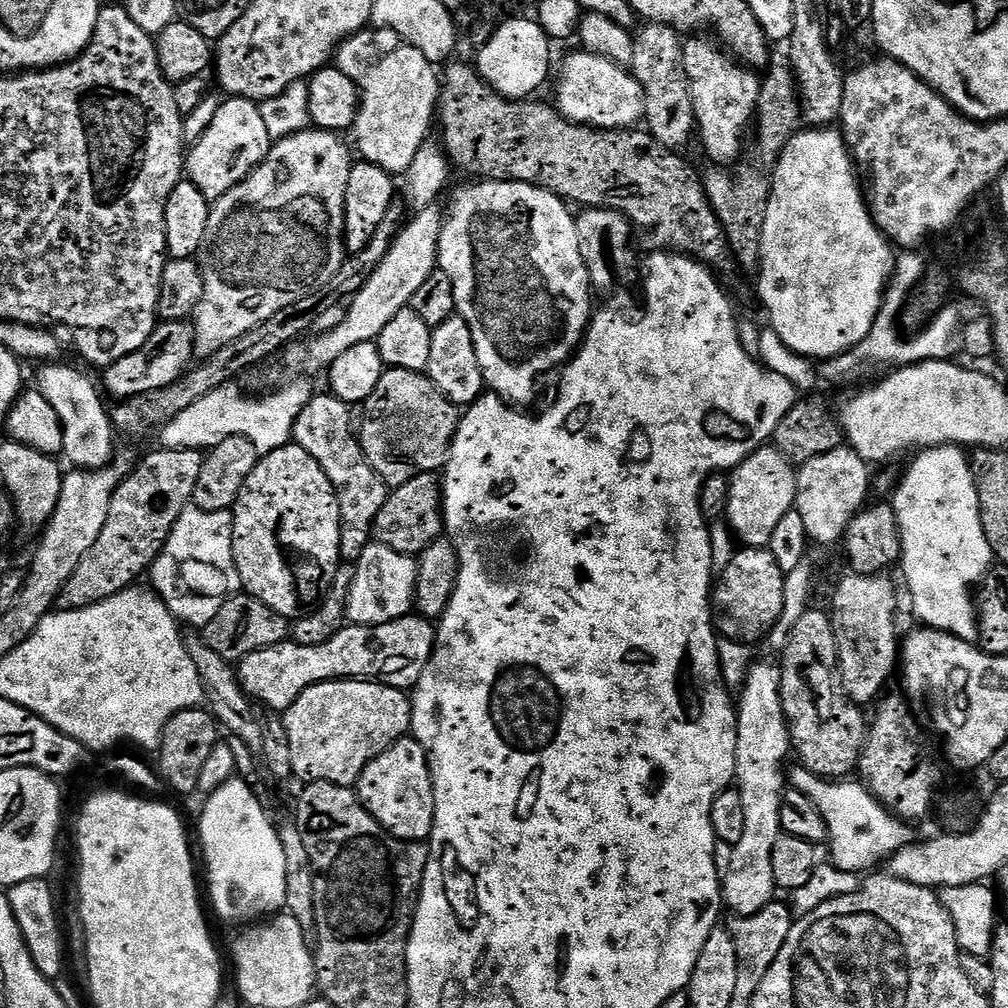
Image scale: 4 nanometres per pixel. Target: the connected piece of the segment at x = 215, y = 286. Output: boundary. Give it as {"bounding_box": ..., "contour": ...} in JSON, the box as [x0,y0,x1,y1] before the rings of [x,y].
{"bounding_box":[194,130,354,358],"contour":[[[305,130],[296,132],[292,136],[283,136],[282,139],[273,143],[268,150],[268,157],[246,179],[238,182],[226,195],[219,196],[209,207],[206,234],[202,234],[202,242],[198,253],[203,292],[194,309],[194,319],[196,318],[196,328],[194,324],[194,352],[197,357],[205,358],[214,354],[216,350],[222,349],[222,346],[226,346],[228,342],[233,342],[242,334],[246,334],[248,330],[253,329],[254,326],[265,322],[266,318],[278,314],[278,310],[283,310],[286,306],[298,302],[303,296],[313,292],[325,280],[330,279],[344,265],[346,259],[344,203],[346,202],[346,182],[350,178],[354,156],[350,148],[350,153],[348,153],[347,146],[339,140],[340,138],[337,133],[323,130]]]}

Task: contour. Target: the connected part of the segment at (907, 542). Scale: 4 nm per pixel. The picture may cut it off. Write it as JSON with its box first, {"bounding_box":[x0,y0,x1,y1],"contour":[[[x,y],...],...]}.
{"bounding_box":[890,444,994,642],"contour":[[[955,444],[923,449],[909,466],[908,473],[899,477],[890,503],[900,531],[898,568],[904,571],[908,600],[912,603],[913,614],[920,619],[917,621],[925,628],[935,628],[937,632],[948,632],[960,640],[972,642],[978,636],[978,608],[974,596],[972,600],[972,587],[983,578],[988,566],[993,565],[994,557],[982,530],[974,468],[968,465],[963,454]]]}

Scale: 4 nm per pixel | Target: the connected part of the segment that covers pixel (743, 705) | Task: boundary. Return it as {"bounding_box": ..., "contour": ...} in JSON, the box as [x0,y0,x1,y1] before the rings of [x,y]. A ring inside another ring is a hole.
{"bounding_box":[722,663,790,917],"contour":[[[753,663],[748,669],[742,687],[739,689],[740,700],[735,705],[736,713],[736,774],[735,787],[740,793],[744,825],[742,838],[731,845],[732,857],[728,860],[728,869],[722,872],[722,900],[725,905],[733,908],[737,917],[753,915],[773,902],[778,889],[774,882],[770,866],[770,850],[774,850],[774,842],[782,835],[780,827],[780,799],[786,791],[786,768],[784,759],[790,756],[790,725],[784,716],[784,707],[780,701],[780,669],[775,663]]]}

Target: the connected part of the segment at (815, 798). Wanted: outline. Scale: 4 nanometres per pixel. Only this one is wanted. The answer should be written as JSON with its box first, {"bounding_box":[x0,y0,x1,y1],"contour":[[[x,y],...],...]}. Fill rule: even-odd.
{"bounding_box":[790,766,914,873],"contour":[[[803,766],[791,769],[790,784],[795,791],[806,794],[810,802],[814,802],[816,809],[822,814],[826,829],[827,847],[832,847],[831,863],[842,871],[863,873],[863,868],[870,868],[874,864],[887,861],[894,853],[900,852],[913,843],[914,836],[907,823],[900,817],[892,815],[863,783],[833,782],[828,778],[821,778],[808,771]]]}

